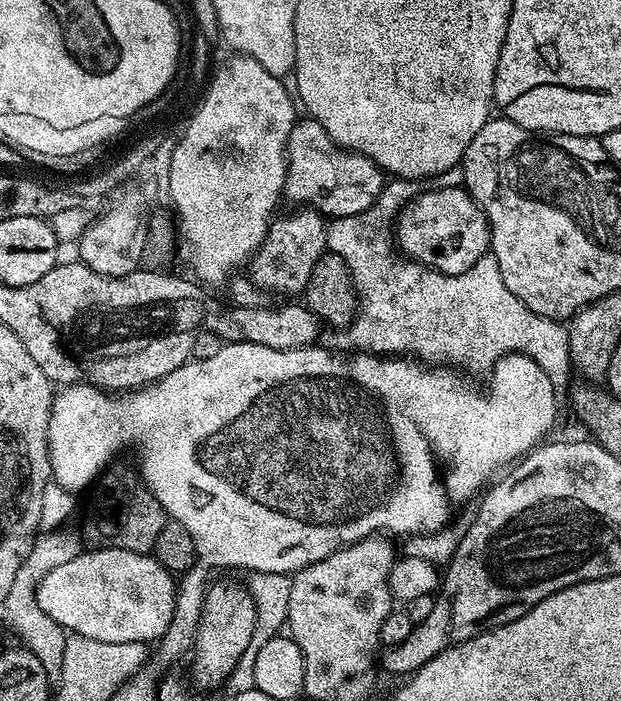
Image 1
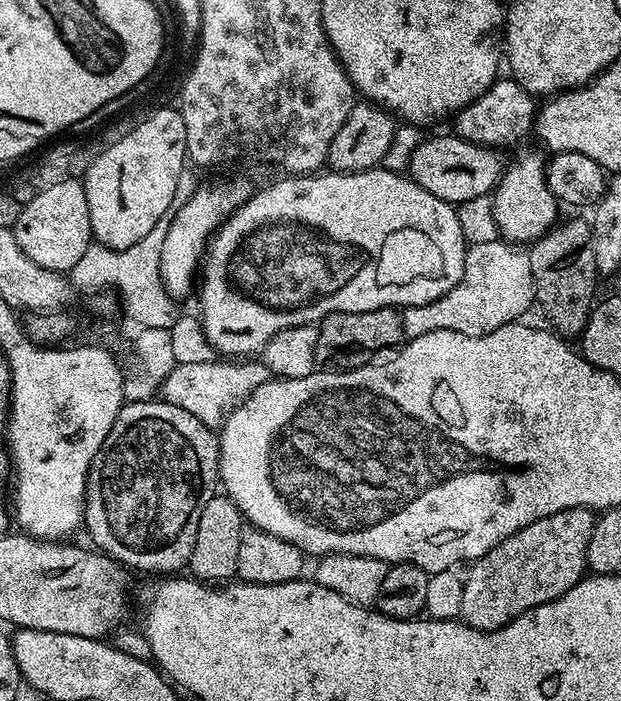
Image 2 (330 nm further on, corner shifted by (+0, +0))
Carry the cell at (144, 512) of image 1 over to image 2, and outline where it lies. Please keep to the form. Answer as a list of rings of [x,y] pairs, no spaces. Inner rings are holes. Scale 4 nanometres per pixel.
[[[163,398],[125,403],[124,407],[120,409],[110,434],[106,434],[106,442],[102,442],[102,446],[88,471],[88,481],[84,491],[83,527],[88,528],[89,538],[97,544],[93,545],[103,555],[112,557],[117,564],[125,569],[137,568],[140,572],[156,572],[152,574],[176,574],[187,569],[188,559],[194,550],[194,534],[198,534],[198,521],[202,519],[202,510],[206,507],[206,502],[210,502],[210,498],[217,495],[219,484],[220,441],[213,429],[208,428],[194,415],[188,414],[186,410],[182,410],[181,406],[168,404]]]

